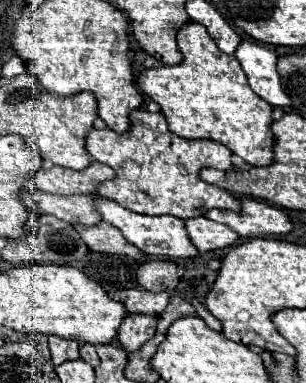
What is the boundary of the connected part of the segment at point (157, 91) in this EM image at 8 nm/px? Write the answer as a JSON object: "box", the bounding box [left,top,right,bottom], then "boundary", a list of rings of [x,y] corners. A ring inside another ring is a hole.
{"box":[137,22,271,166],"boundary":[[[187,22],[179,28],[177,46],[183,54],[181,64],[145,68],[137,76],[141,92],[159,104],[169,130],[181,138],[215,140],[251,166],[271,164],[271,106],[249,88],[237,58],[221,52],[213,38],[209,38],[205,26],[197,22]]]}

